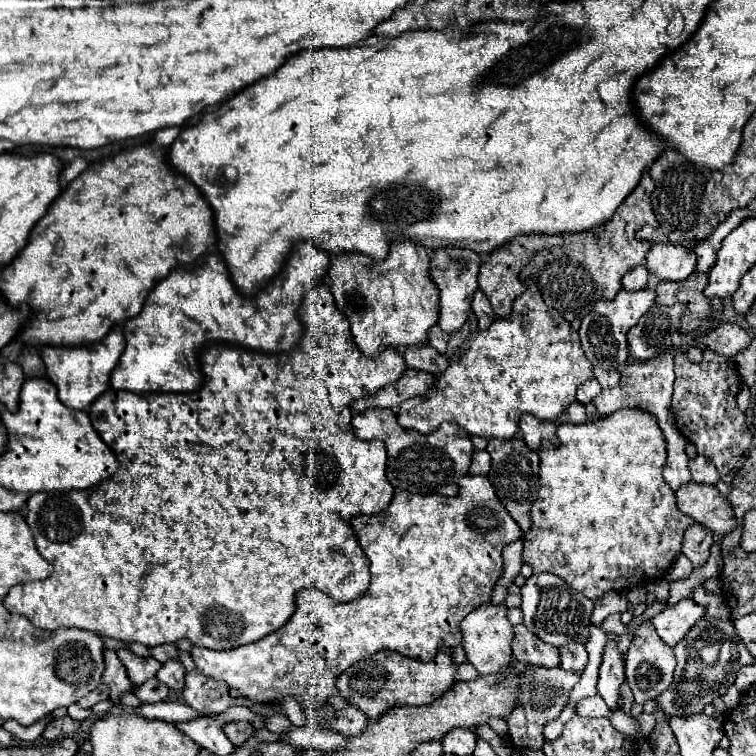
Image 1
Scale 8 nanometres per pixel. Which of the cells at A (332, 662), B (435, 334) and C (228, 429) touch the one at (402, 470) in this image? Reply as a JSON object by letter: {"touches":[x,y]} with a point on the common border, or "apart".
{"A":{"touches":[433,494]},"B":"apart","C":{"touches":[374,439]}}

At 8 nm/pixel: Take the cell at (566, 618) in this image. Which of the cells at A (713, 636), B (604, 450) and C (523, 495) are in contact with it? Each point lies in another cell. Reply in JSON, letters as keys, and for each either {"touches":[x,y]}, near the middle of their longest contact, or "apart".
{"A":"apart","B":{"touches":[566,583]},"C":"apart"}

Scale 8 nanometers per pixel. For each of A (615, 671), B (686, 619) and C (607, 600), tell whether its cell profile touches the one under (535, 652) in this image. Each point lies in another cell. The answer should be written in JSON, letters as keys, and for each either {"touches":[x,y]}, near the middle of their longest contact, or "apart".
{"A":"apart","B":"apart","C":"apart"}

